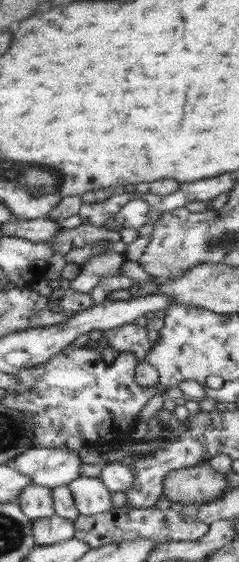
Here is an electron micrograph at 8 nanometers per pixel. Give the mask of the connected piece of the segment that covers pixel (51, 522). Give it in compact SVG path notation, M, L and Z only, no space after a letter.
M57 514L33 519L33 533L38 545L54 545L75 538L75 523Z

